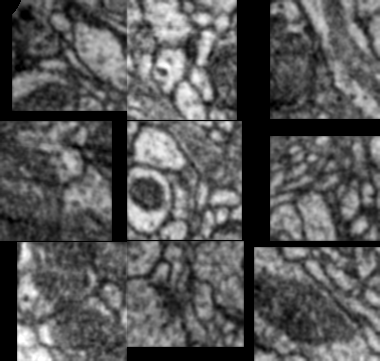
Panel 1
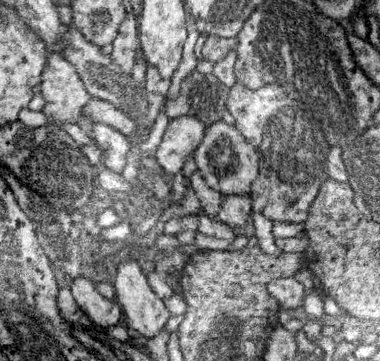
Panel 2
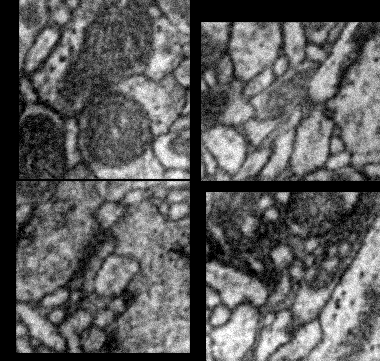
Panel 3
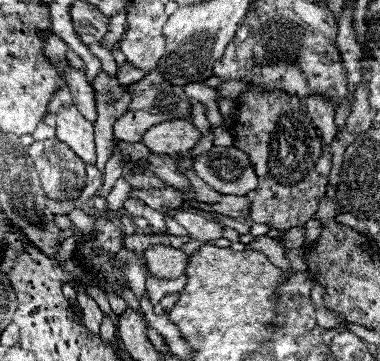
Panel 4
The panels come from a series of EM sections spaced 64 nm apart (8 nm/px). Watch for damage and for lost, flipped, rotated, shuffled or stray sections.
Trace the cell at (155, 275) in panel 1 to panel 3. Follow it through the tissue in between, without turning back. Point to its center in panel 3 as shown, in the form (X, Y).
(134, 197)

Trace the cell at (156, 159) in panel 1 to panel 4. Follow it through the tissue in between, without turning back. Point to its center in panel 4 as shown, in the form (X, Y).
(168, 139)

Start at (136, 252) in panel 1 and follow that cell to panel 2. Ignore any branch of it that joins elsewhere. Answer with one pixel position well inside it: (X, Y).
(292, 147)

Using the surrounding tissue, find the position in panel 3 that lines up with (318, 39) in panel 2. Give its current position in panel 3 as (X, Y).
(95, 25)

